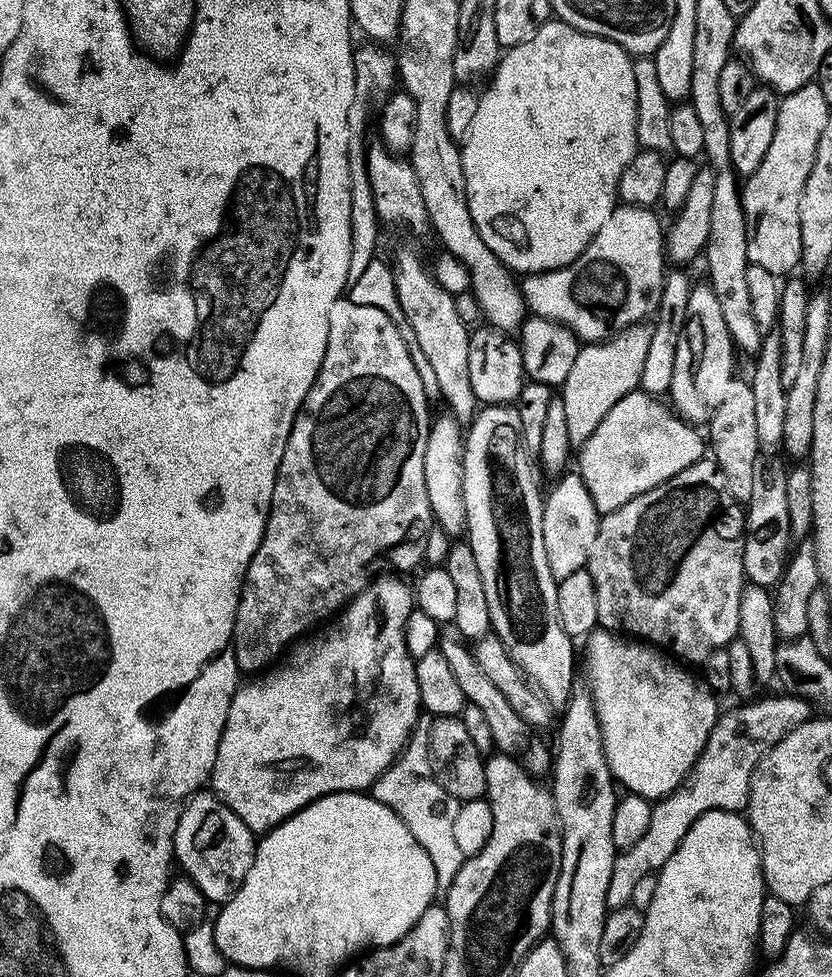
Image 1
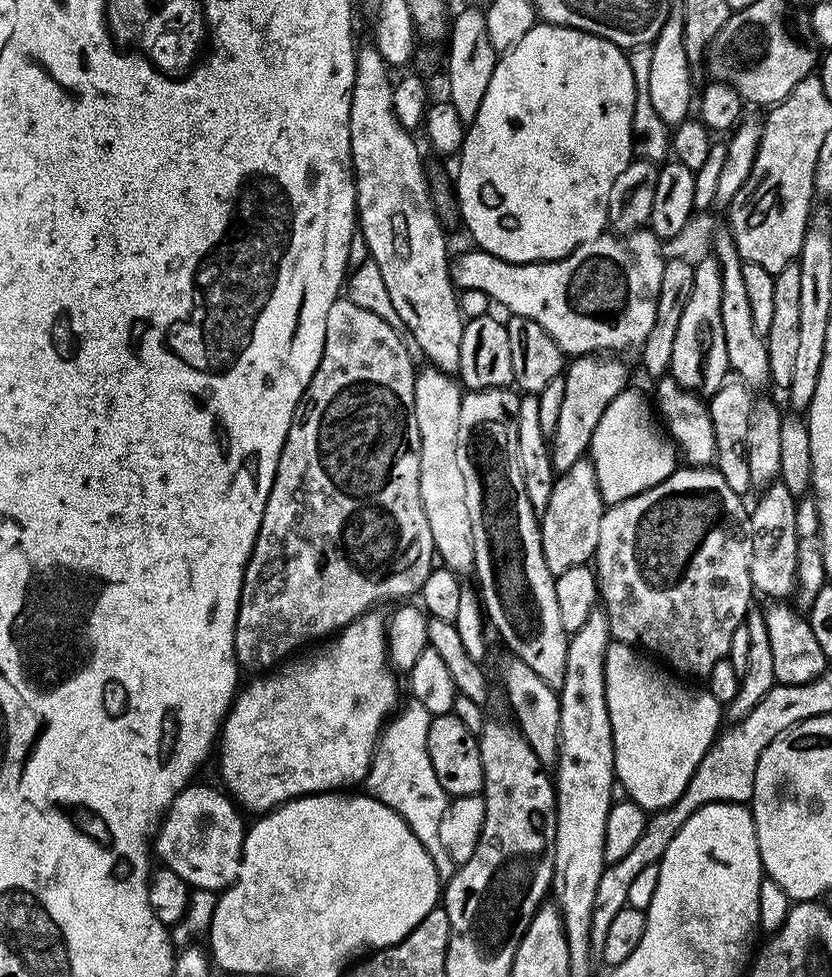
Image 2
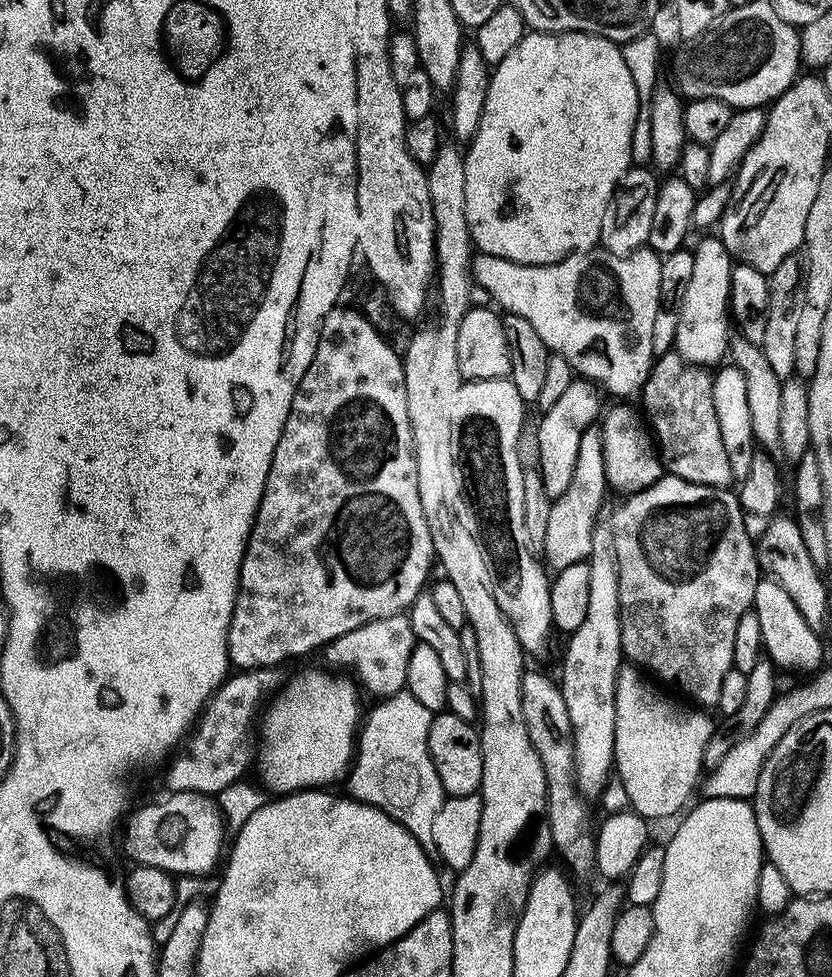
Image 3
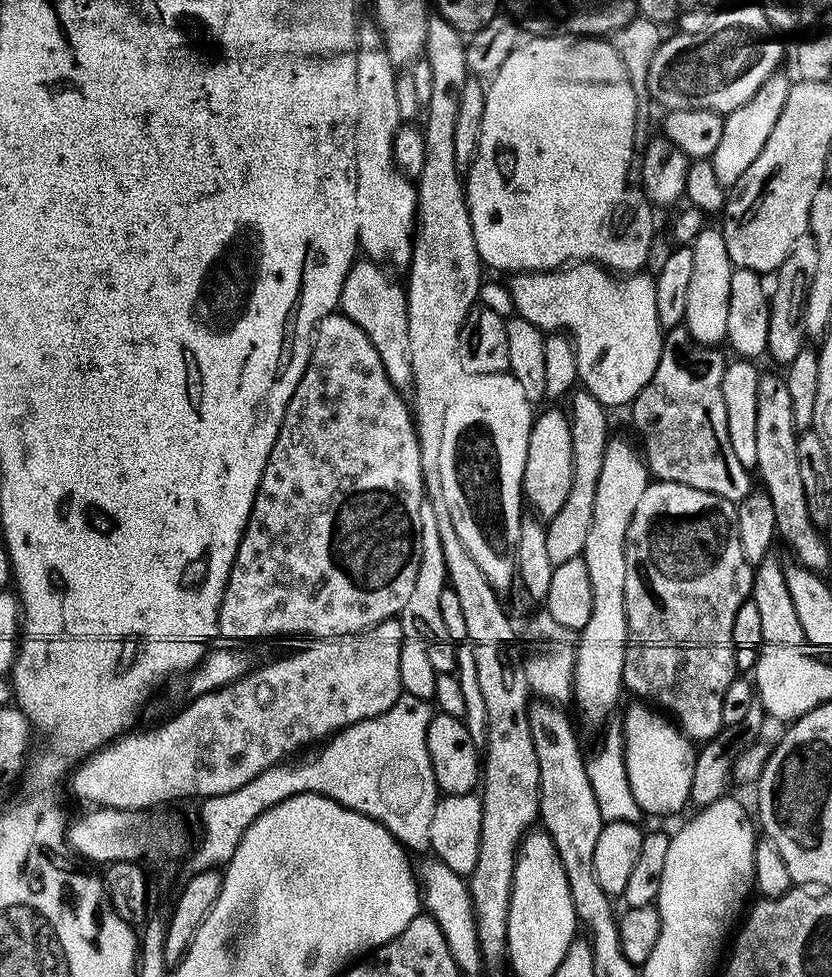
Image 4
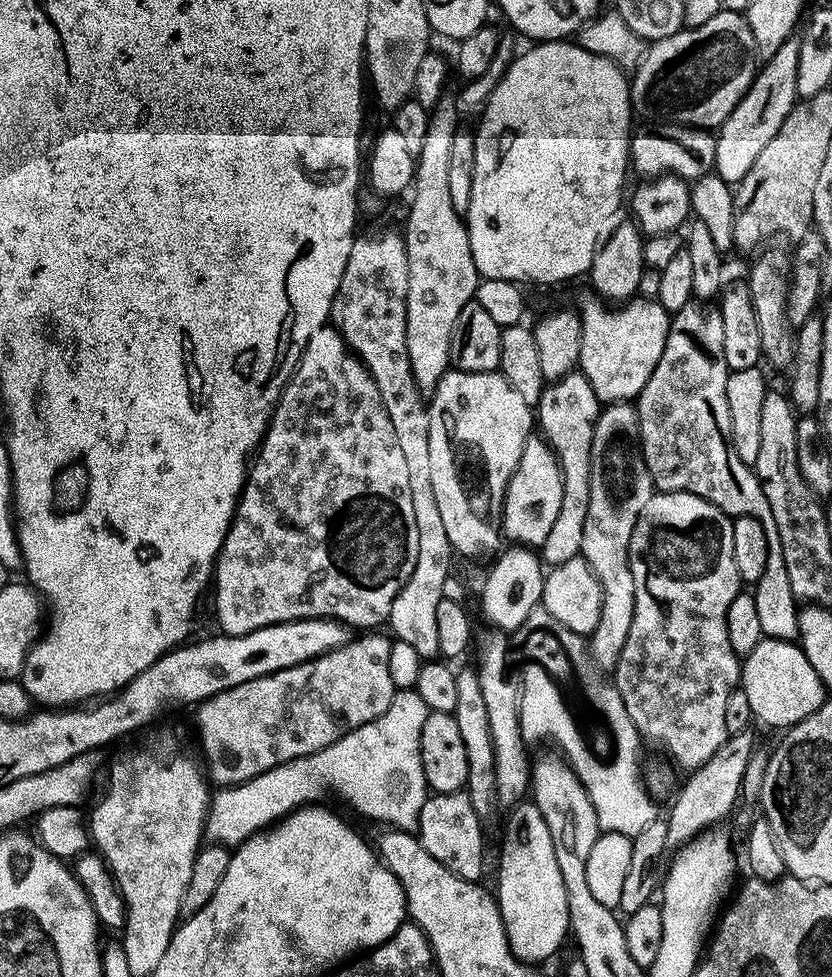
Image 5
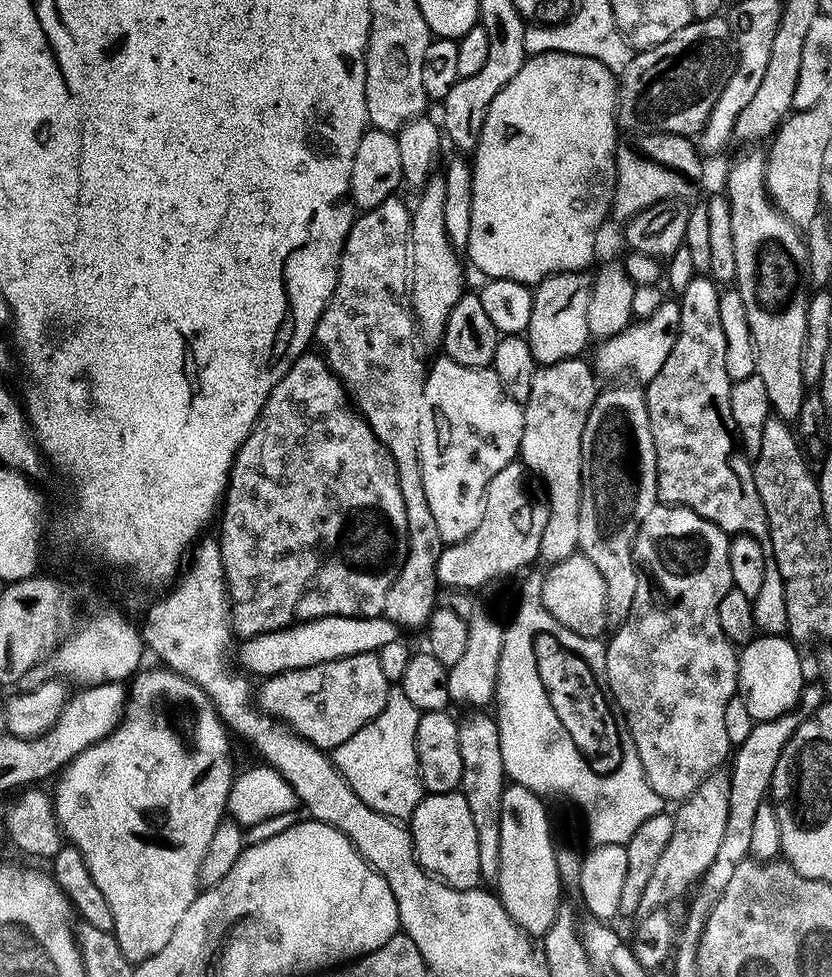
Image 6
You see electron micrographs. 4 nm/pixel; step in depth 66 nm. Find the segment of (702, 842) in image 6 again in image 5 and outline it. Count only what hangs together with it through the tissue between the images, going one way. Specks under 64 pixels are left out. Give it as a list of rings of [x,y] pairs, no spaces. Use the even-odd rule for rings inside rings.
[[[751,729],[729,736],[722,746],[698,769],[687,776],[688,781],[675,793],[676,801],[672,809],[666,812],[666,846],[669,850],[679,850],[689,844],[701,832],[707,832],[719,825],[732,812],[736,799],[741,799],[746,766],[755,751],[754,732]]]

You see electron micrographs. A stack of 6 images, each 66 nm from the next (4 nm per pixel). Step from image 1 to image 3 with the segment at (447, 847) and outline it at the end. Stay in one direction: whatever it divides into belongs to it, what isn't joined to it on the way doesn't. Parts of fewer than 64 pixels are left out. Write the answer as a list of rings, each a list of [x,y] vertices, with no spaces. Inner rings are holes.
[[[405,690],[385,696],[372,709],[367,709],[362,727],[358,732],[354,763],[346,777],[347,795],[353,800],[361,800],[375,808],[381,808],[384,813],[402,825],[413,838],[424,848],[425,852],[435,853],[434,818],[444,805],[446,793],[438,778],[438,770],[434,770],[434,762],[430,758],[428,739],[430,738],[430,722],[434,712],[422,706],[414,694]]]

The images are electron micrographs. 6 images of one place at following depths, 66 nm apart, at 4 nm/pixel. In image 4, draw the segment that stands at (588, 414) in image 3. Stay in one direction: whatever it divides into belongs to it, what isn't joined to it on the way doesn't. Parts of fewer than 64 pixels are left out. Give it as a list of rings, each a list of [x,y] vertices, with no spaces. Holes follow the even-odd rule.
[[[552,408],[535,417],[530,430],[528,453],[524,463],[524,487],[522,496],[525,501],[532,503],[531,511],[541,521],[552,519],[558,510],[562,510],[562,502],[570,494],[572,485],[572,422],[567,415],[564,416],[558,409]]]

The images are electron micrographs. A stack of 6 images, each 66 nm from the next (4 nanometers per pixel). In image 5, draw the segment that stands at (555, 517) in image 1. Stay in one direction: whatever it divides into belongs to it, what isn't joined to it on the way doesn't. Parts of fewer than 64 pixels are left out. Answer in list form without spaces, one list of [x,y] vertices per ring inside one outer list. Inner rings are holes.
[[[577,370],[560,380],[553,380],[544,388],[540,403],[534,408],[538,432],[552,447],[562,470],[562,506],[546,542],[542,545],[545,565],[555,566],[570,562],[581,555],[582,530],[586,530],[586,509],[590,507],[590,446],[594,442],[594,426],[600,417],[602,402],[594,394],[583,372]]]

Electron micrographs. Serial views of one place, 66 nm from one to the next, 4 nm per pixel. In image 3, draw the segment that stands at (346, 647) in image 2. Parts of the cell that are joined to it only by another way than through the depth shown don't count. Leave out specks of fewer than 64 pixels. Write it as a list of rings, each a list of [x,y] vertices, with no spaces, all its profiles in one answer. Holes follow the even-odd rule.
[[[328,672],[298,673],[263,709],[254,768],[260,771],[259,783],[269,793],[287,794],[332,786],[328,784],[347,777],[354,763],[358,729],[362,724],[362,692],[355,679]]]

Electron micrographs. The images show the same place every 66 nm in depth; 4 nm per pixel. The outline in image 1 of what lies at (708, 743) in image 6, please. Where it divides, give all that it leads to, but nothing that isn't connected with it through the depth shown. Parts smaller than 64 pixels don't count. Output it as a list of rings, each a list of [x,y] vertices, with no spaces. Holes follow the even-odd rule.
[[[705,458],[694,466],[686,466],[686,470],[674,474],[674,478],[646,490],[646,494],[638,494],[638,498],[626,502],[626,506],[601,515],[598,538],[594,538],[594,550],[590,550],[587,567],[590,578],[594,582],[594,594],[598,598],[597,625],[610,632],[627,634],[629,637],[645,641],[671,654],[677,661],[687,662],[689,665],[696,664],[692,666],[703,665],[704,660],[710,658],[714,650],[727,648],[740,635],[739,607],[746,587],[744,563],[742,562],[744,514],[745,509],[741,501],[734,499],[730,494],[726,478],[720,472],[720,467],[717,466],[715,459]]]

